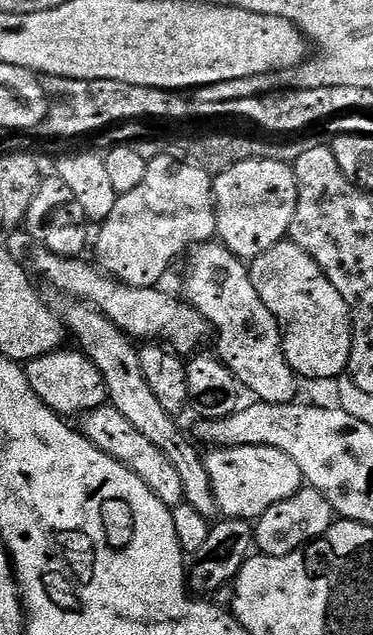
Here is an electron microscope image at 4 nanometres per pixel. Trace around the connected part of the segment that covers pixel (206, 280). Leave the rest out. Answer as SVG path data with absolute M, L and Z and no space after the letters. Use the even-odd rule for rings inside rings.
M219 241L201 243L187 256L192 268L184 279L183 298L214 329L220 362L234 373L245 392L253 391L261 403L290 403L296 398L297 374L284 355L284 336L280 322L266 309L266 301L254 289L252 272Z

